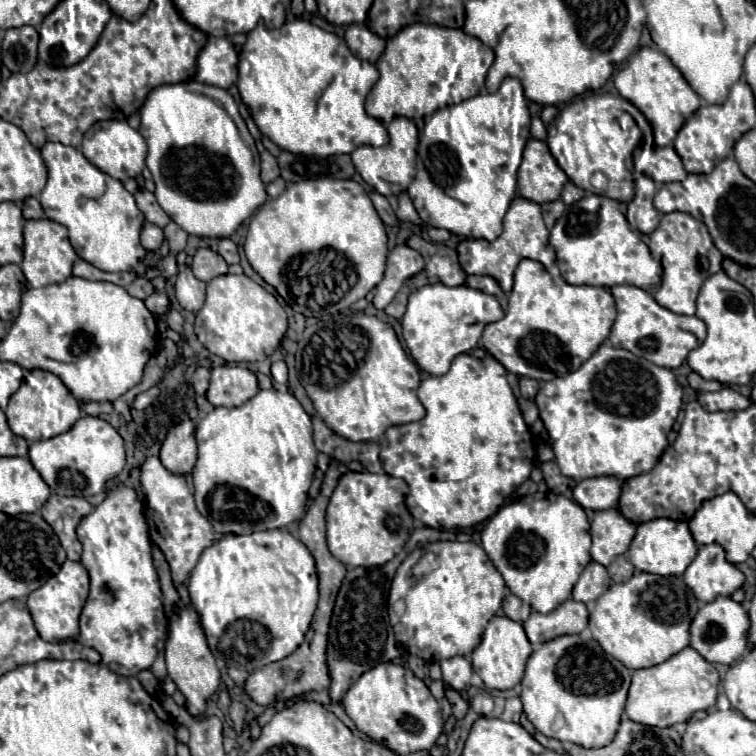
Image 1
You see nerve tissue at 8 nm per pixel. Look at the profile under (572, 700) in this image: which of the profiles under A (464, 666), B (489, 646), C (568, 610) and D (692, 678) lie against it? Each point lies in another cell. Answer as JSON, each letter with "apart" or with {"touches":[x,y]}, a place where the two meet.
{"A":"apart","B":{"touches":[524,669]},"C":{"touches":[557,637]},"D":{"touches":[627,692]}}

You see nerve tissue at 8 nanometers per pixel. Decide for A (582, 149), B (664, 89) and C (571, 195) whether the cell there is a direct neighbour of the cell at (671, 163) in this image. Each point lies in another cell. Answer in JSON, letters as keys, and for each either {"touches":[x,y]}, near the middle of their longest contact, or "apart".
{"A":{"touches":[632,156]},"B":{"touches":[655,145]},"C":"apart"}

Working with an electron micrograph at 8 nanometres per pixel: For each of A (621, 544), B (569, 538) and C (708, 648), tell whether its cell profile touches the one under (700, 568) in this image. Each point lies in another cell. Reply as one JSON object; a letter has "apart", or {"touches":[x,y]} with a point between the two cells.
{"A":"apart","B":"apart","C":{"touches":[716,598]}}

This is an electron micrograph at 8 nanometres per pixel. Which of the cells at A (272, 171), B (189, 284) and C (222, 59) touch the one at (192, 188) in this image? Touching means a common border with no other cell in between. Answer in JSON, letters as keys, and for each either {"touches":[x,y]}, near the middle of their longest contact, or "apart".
{"A":{"touches":[260,171]},"B":"apart","C":{"touches":[210,84]}}

